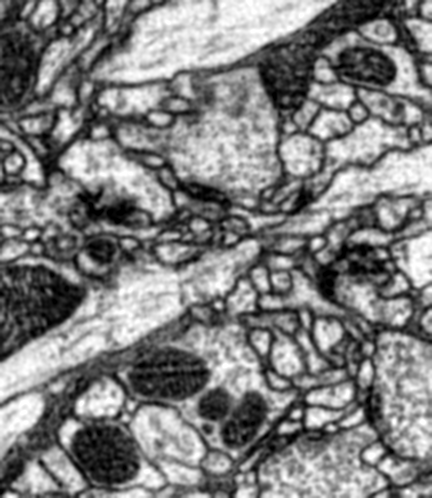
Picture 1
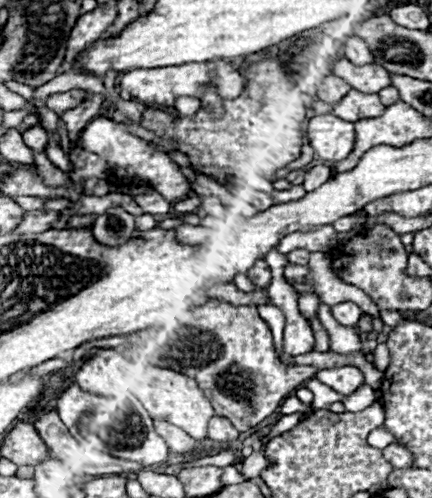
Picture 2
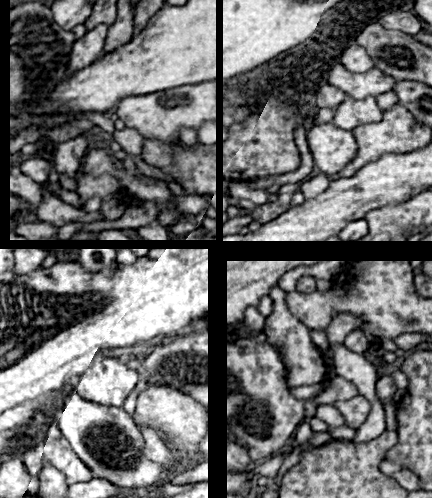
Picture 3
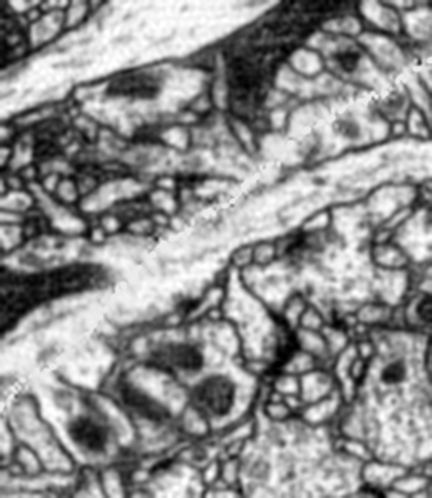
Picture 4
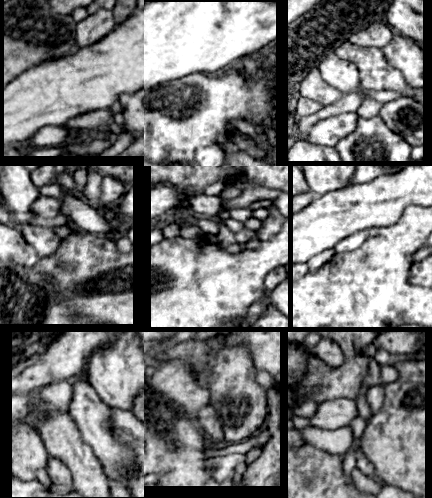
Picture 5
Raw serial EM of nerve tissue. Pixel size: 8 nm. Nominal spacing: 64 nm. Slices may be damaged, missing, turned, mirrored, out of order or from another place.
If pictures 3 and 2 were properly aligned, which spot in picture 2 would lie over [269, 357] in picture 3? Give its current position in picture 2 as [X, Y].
[259, 325]

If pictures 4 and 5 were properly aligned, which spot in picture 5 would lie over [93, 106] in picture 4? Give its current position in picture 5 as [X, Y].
[138, 110]

